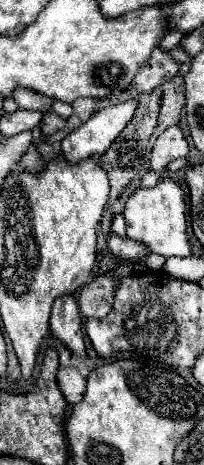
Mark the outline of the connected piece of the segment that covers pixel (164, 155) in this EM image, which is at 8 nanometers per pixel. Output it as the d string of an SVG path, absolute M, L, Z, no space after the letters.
M172 125L156 139L150 155L150 169L164 171L166 163L178 157L188 157L188 143L182 129L178 125Z

